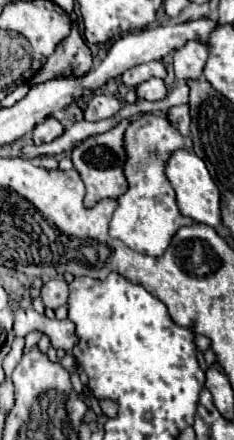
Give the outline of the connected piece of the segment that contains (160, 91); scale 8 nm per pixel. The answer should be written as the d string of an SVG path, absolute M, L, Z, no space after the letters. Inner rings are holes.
M150 78L150 80L142 82L142 84L138 84L136 86L136 92L138 92L138 98L140 100L150 100L150 102L162 100L168 94L162 78Z

